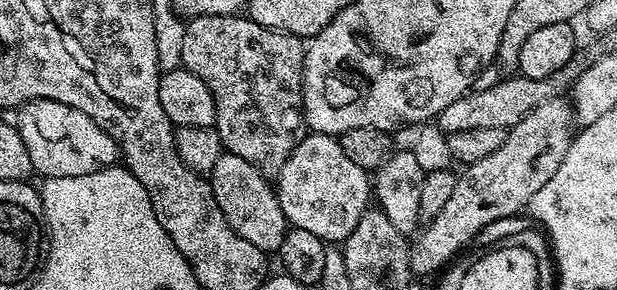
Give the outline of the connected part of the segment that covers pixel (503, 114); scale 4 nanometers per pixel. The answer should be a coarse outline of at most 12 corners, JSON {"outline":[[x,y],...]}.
{"outline":[[575,53],[556,73],[514,73],[452,101],[438,128],[515,127],[544,101],[563,96],[580,77]]}

